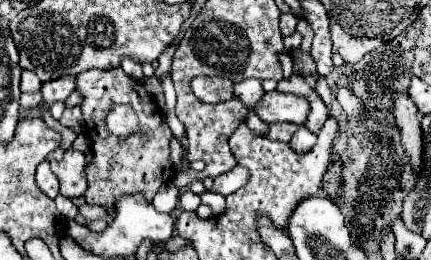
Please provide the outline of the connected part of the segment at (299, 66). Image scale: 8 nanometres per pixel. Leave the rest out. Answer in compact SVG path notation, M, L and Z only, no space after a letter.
M293 50L291 54L295 56L295 70L301 72L303 76L309 76L309 78L311 78L311 74L315 72L315 62L313 62L313 58L311 58L307 52L301 52L301 50Z

